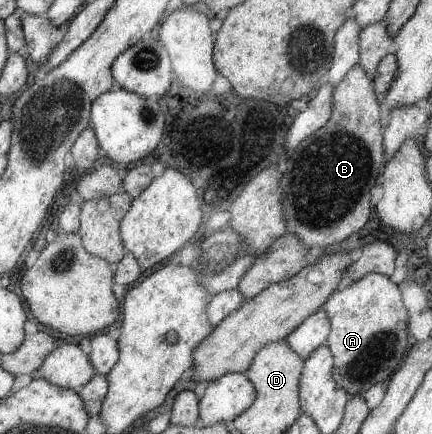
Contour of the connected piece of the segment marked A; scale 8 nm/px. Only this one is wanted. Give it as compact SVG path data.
M367 274L335 291L323 305L330 318L331 331L326 345L334 359L332 376L351 396L370 390L375 381L387 381L404 361L410 334L399 288L389 276Z

